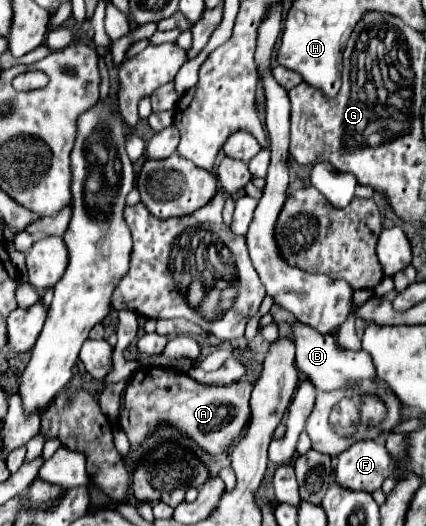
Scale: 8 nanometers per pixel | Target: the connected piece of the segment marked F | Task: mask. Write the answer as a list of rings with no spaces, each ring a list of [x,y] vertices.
[[[361,440],[343,452],[343,464],[337,464],[339,480],[335,482],[343,488],[363,490],[371,494],[373,490],[381,488],[391,470],[393,458],[385,446],[377,444],[375,440]]]

